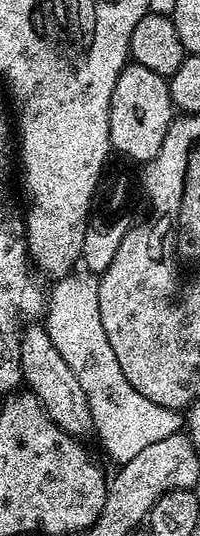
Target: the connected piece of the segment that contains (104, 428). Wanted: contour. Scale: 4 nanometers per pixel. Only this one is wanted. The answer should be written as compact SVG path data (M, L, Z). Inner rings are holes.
M78 269L55 278L53 283L44 312L46 332L60 357L64 357L68 369L76 373L76 381L80 381L80 389L84 389L84 397L88 397L88 409L94 422L93 434L98 435L114 465L132 461L132 457L138 456L156 440L181 432L184 423L179 412L156 405L156 401L148 401L148 397L132 389L128 377L124 377L124 369L120 369L120 361L116 361L116 353L100 321L98 279L91 272Z

